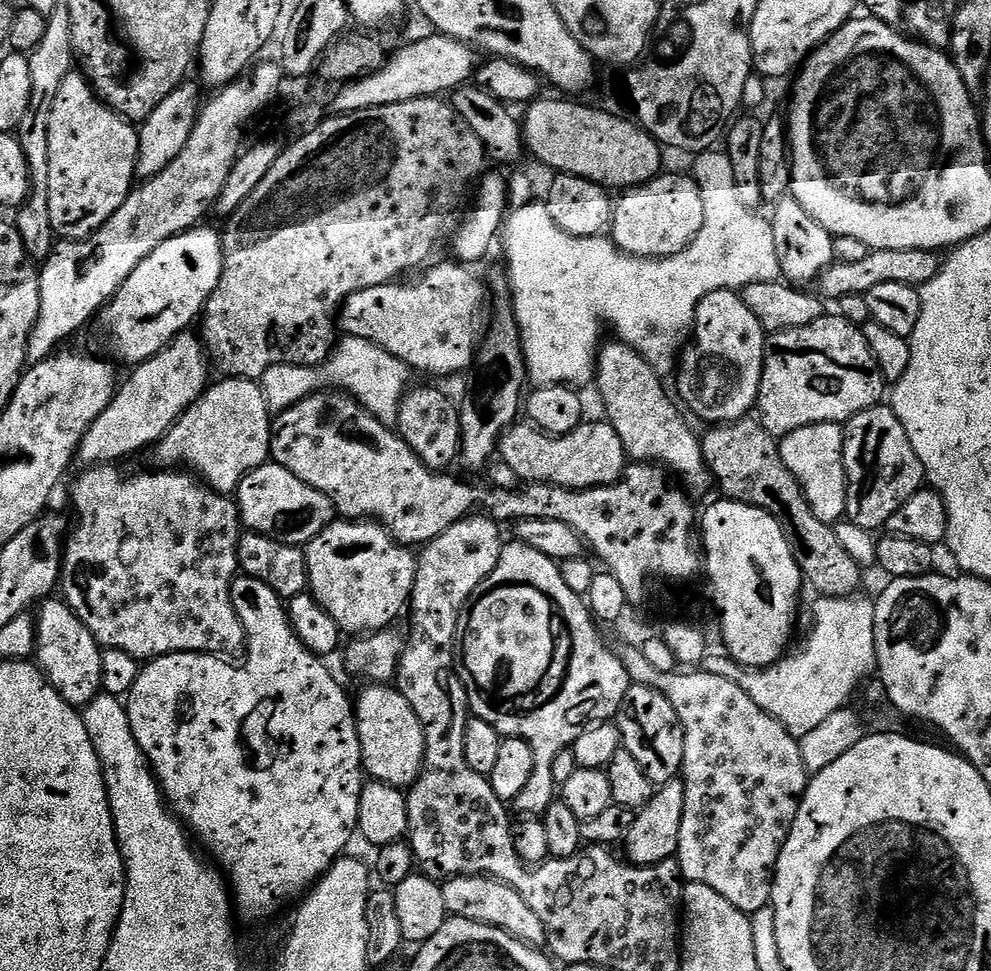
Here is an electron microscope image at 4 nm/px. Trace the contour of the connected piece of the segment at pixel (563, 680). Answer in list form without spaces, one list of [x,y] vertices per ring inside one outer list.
[[[519,542],[505,543],[501,547],[498,566],[494,566],[494,570],[490,570],[490,574],[486,578],[482,578],[478,590],[474,590],[471,600],[468,601],[468,607],[460,616],[460,636],[462,639],[458,644],[458,667],[462,682],[468,691],[468,706],[471,715],[477,720],[490,722],[490,726],[494,726],[494,730],[498,730],[501,737],[516,736],[520,740],[525,740],[530,746],[530,750],[534,750],[534,774],[530,774],[522,794],[518,794],[518,798],[514,802],[515,811],[516,808],[518,810],[517,813],[525,816],[543,817],[544,811],[552,805],[553,800],[558,796],[558,785],[554,782],[554,758],[558,754],[562,754],[562,750],[571,748],[572,743],[578,738],[582,738],[582,734],[588,728],[594,728],[598,724],[611,721],[622,706],[622,698],[626,698],[626,690],[630,683],[628,671],[624,663],[620,661],[619,655],[615,651],[611,652],[600,641],[599,630],[601,631],[585,597],[574,594],[574,590],[570,590],[570,586],[566,586],[560,573],[559,563],[546,558],[546,554],[538,554],[538,550],[534,550],[534,546],[526,546]]]

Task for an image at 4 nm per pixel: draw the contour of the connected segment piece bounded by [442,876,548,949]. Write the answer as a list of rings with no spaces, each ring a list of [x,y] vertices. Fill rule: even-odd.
[[[449,876],[442,884],[442,899],[446,901],[449,917],[461,916],[501,928],[523,944],[531,944],[534,948],[543,949],[547,945],[546,930],[538,914],[530,910],[526,898],[522,898],[514,886],[502,882],[496,876]]]

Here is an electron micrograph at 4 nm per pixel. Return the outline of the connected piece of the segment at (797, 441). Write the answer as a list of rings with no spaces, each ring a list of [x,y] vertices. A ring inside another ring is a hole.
[[[811,424],[794,430],[789,436],[779,441],[782,462],[794,474],[804,492],[806,502],[818,518],[818,522],[826,522],[835,526],[839,520],[845,519],[848,507],[848,483],[844,469],[844,429],[839,424]]]

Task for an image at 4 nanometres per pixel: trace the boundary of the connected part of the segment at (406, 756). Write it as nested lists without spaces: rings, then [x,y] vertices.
[[[369,683],[367,687],[368,689],[354,700],[356,729],[365,773],[372,780],[381,780],[383,784],[401,790],[411,789],[424,768],[426,738],[422,722],[418,722],[414,706],[406,702],[399,687],[374,683]]]

